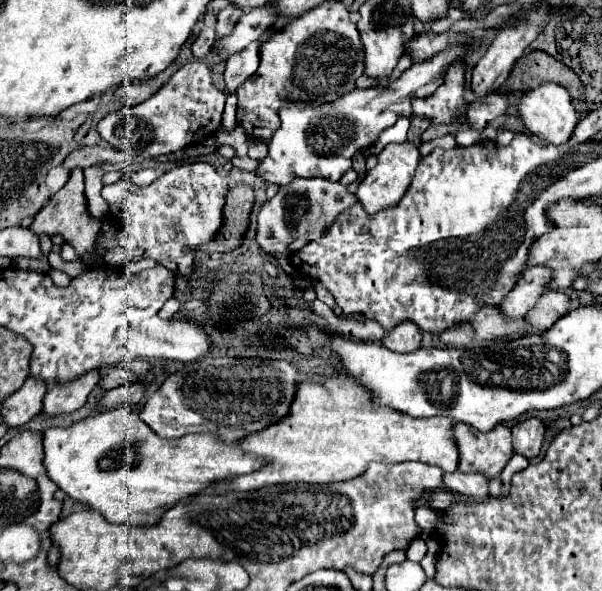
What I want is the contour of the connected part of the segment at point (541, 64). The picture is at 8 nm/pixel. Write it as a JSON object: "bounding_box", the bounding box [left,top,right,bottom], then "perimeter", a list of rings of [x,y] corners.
{"bounding_box":[502,51,584,105],"perimeter":[[[530,51],[522,59],[518,59],[518,63],[514,65],[502,91],[510,93],[510,95],[516,91],[522,93],[526,89],[534,89],[534,87],[538,87],[542,83],[550,83],[550,81],[562,85],[570,93],[572,101],[576,101],[578,105],[582,103],[584,85],[582,85],[580,77],[570,67],[556,61],[554,57],[550,57],[544,51]]]}

